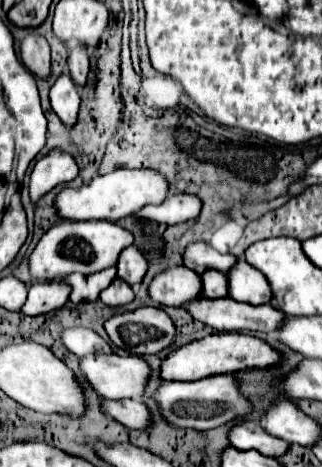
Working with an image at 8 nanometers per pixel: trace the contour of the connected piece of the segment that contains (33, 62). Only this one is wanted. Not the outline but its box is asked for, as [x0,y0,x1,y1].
[21,34,51,80]

